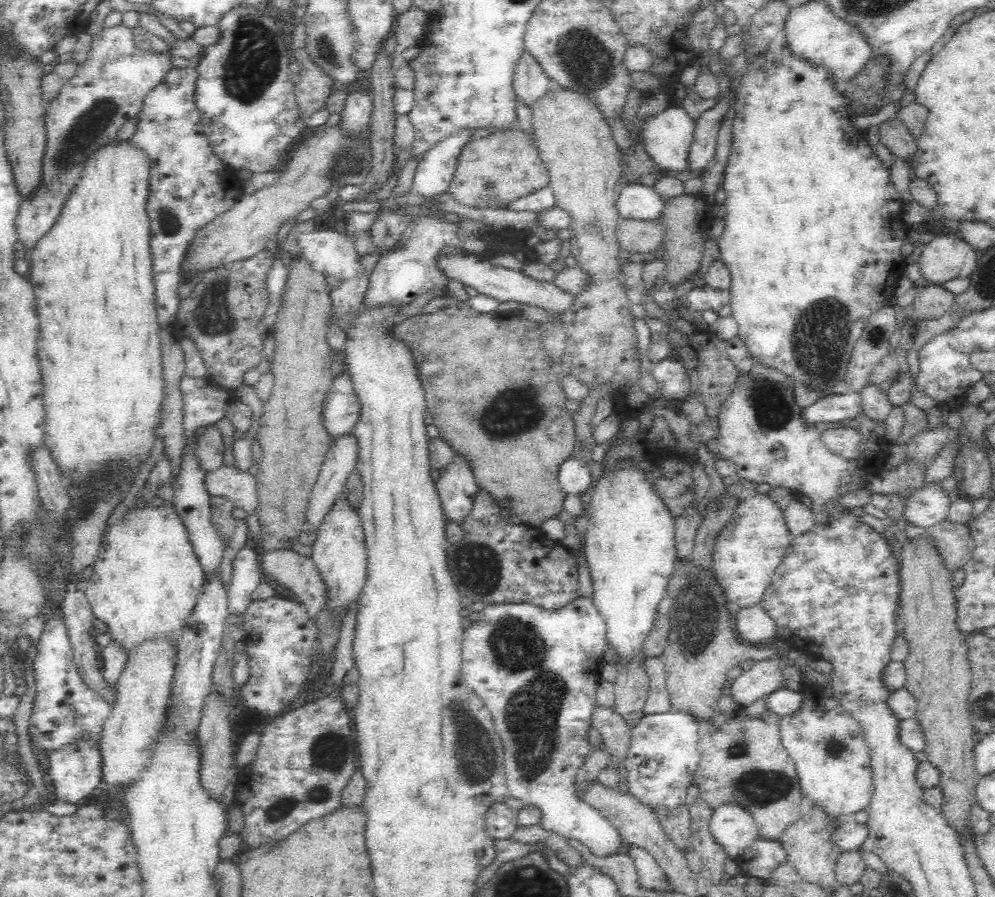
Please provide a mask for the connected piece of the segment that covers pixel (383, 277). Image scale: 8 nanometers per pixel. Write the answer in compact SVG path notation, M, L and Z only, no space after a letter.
M422 215L414 222L414 230L410 232L410 242L406 248L398 248L380 257L370 276L368 290L364 296L363 306L383 305L386 303L408 304L419 294L432 287L441 287L448 282L445 274L437 266L438 252L444 246L464 248L464 250L478 254L484 252L479 237L462 233L460 227L440 216Z

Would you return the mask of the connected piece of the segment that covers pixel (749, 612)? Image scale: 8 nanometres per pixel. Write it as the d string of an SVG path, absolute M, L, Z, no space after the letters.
M760 603L740 607L734 618L734 628L749 644L767 644L777 637L776 622Z

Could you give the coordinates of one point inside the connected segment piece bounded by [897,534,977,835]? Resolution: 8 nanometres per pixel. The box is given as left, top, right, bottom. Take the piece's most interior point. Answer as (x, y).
(939, 675)

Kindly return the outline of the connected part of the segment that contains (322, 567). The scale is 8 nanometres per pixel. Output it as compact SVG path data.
M340 491L321 518L316 533L317 537L312 544L312 560L322 573L324 583L328 583L330 596L326 605L336 609L348 608L359 599L367 577L367 548L358 506Z

